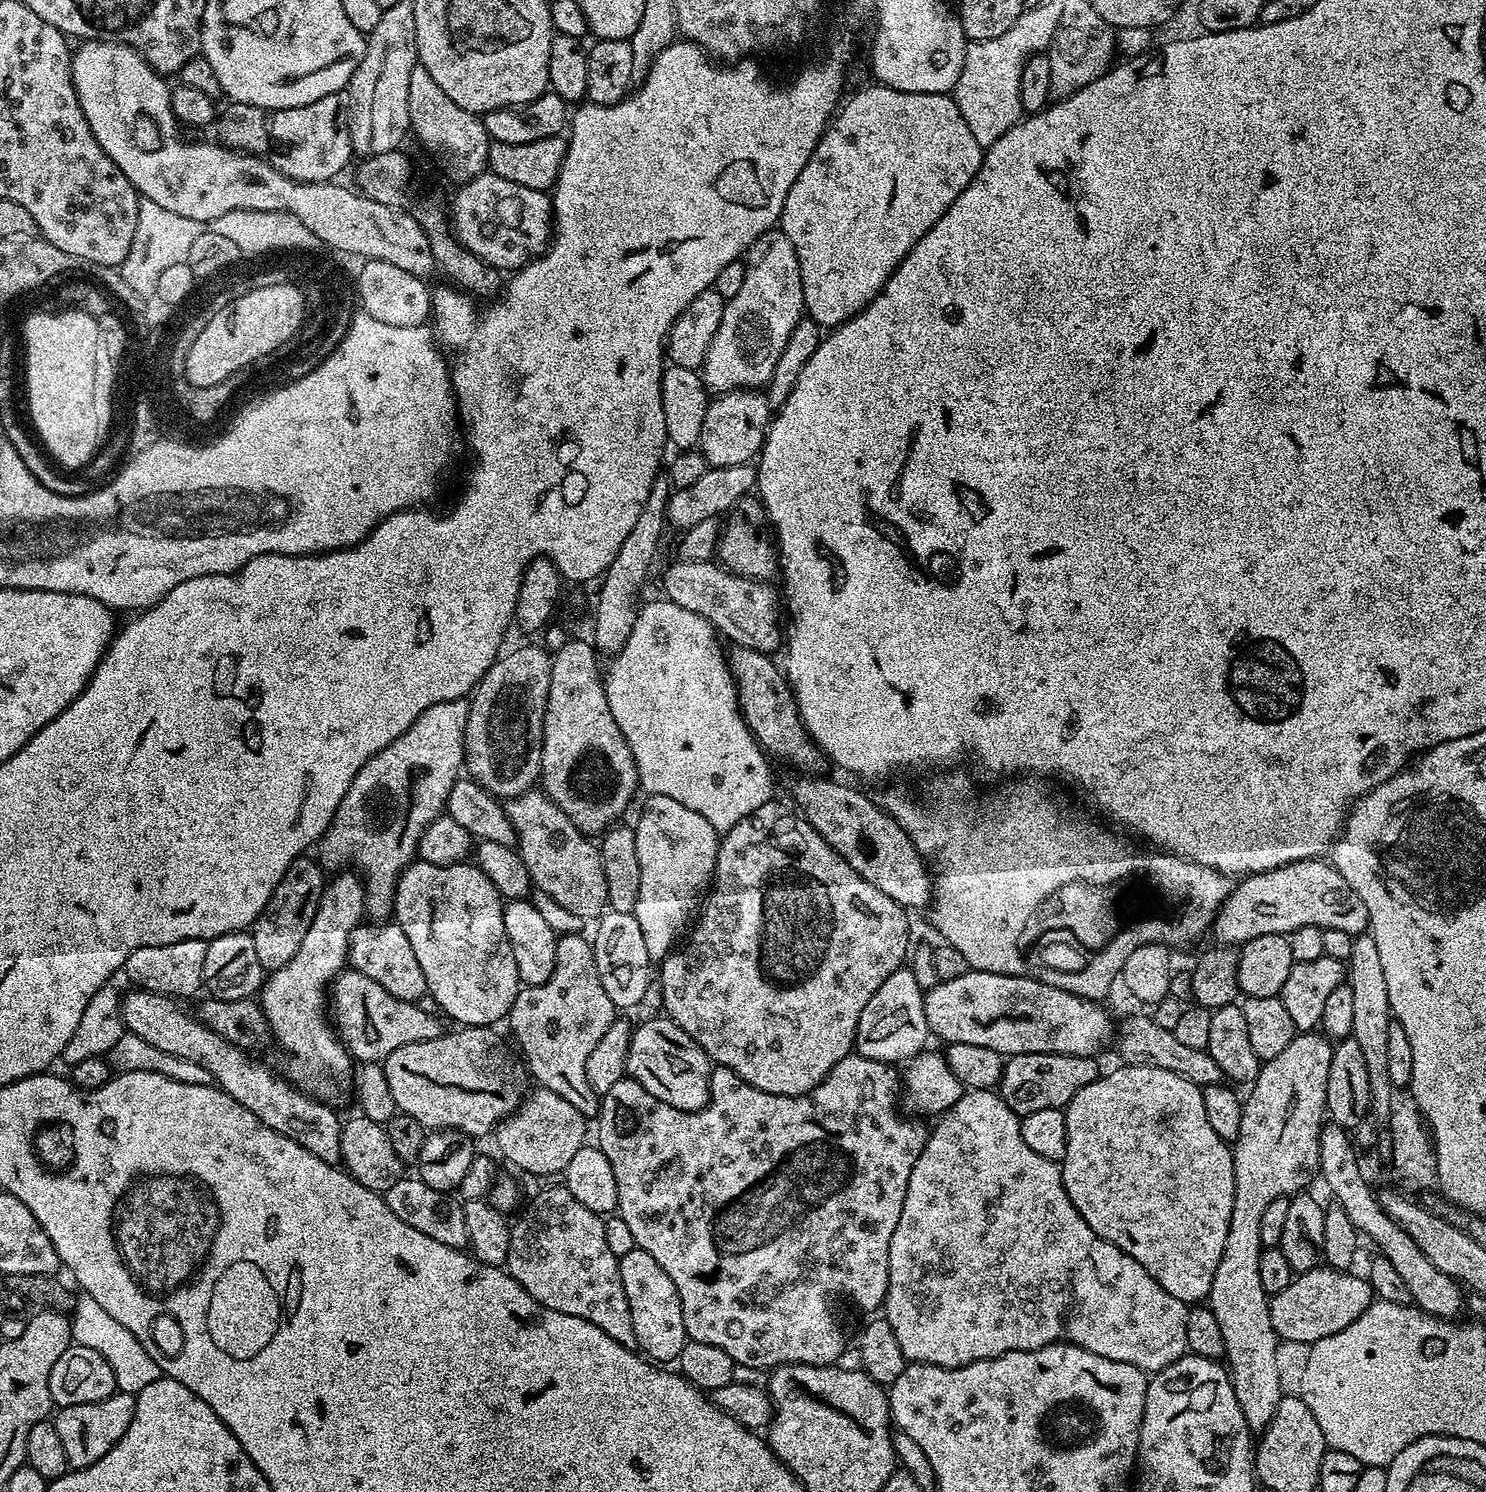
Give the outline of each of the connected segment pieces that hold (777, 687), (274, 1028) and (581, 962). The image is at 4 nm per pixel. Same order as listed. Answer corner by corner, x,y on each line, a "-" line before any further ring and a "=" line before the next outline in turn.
736,646
727,653
728,667
736,679
736,696
740,699
740,713
748,728
760,743
761,748
769,757
781,756
792,768
797,768
800,774
819,773
820,767
826,764
823,750
812,740
812,735
800,717
796,705
796,695
788,684
787,675
772,661
773,657
766,652
753,648
=
340,870
333,876
336,877
333,880
331,877
324,885
320,905
310,922
310,930
306,930
306,938
302,938
298,950
290,958
290,962
286,962
286,966
273,968
267,973
258,993
260,1011
268,1020
271,1039
277,1040
292,1055
288,1060
287,1079
324,1102
336,1102
332,1100
340,1100
347,1092
349,1095
353,1091
354,1061
330,1023
330,985
341,972
345,971
348,959
348,940
352,936
352,931
360,927
366,916
365,881
352,870
=
573,934
560,936
556,941
554,974
550,974
550,978
546,978
546,982
541,984
521,987
520,993
514,998
512,1009
508,1011
506,1024
512,1027
512,1032
520,1043
518,1052
531,1079
535,1083
537,1080
543,1091
558,1094
584,1117
592,1118
598,1112
598,1093
593,1090
586,1078
586,1058
590,1058
602,1034
610,1030
617,1018
618,1010
606,995
606,990
602,987
602,978
598,978
598,965
594,963
594,950
589,937
584,934

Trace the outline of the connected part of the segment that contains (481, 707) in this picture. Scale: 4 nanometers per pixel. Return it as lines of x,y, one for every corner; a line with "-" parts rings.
532,644
507,652
492,661
490,670
471,693
464,727
463,767
475,784
497,798
520,796
539,781
540,739
544,733
544,699
548,696
552,669
552,656

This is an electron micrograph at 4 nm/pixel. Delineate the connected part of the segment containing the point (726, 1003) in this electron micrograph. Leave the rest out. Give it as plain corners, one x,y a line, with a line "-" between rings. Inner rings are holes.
769,802
758,806
754,814
742,818
730,831
719,837
716,871
712,877
710,891
698,912
698,919
691,929
692,937
685,948
677,947
668,953
658,964
658,984
660,980
660,996
664,999
667,1019
674,1021
712,1061
713,1065
734,1070
747,1084
775,1096
805,1096
810,1090
817,1088
834,1070
842,1058
846,1058
856,1043
858,1018
862,1018
862,1010
866,1010
866,1002
874,998
878,986
894,974
909,959
908,944
909,913
894,898
886,898
878,886
870,886
850,862
846,862
829,846
803,815
791,812
784,804

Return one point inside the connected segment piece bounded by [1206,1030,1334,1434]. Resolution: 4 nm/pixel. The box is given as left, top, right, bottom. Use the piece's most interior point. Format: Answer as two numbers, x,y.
1276,1152

